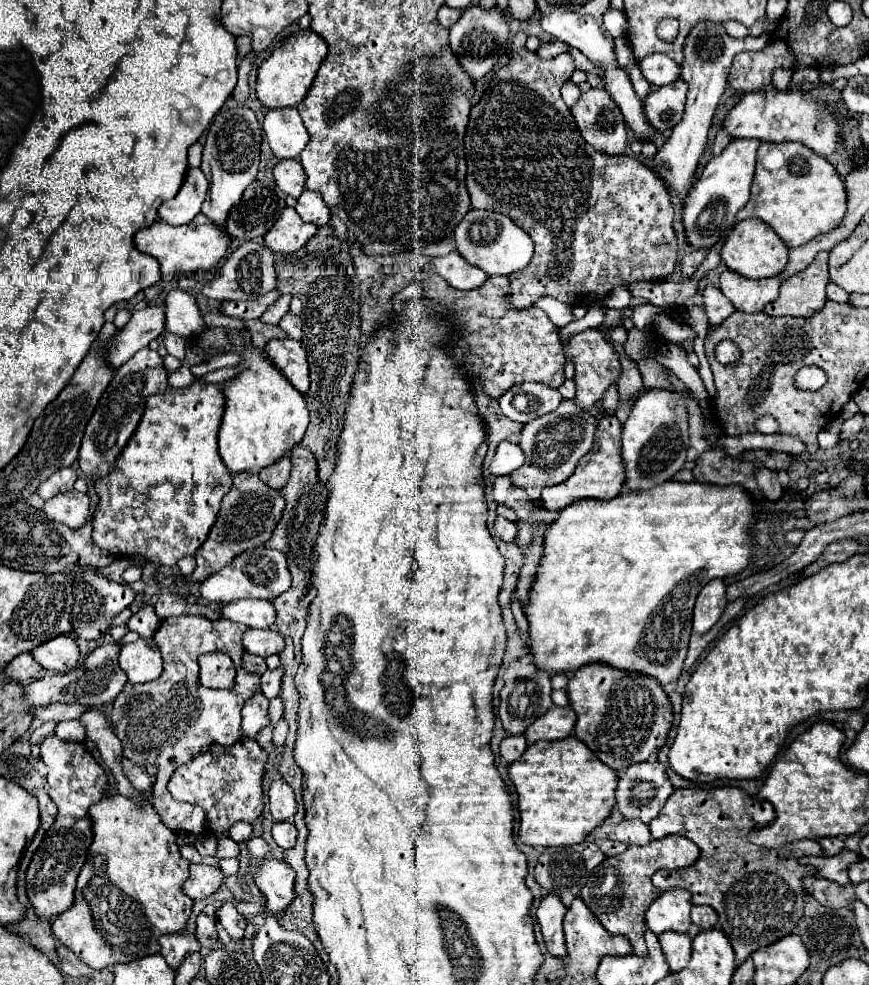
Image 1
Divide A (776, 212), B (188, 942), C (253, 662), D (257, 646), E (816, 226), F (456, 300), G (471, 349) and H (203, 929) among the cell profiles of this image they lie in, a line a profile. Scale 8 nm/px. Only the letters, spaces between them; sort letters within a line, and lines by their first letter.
A E
B
C
D
F G
H

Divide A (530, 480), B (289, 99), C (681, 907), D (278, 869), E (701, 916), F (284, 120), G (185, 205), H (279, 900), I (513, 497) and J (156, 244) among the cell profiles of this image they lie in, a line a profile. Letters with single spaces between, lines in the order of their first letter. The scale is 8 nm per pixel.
A
B
C
D H
E
F
G
I
J

